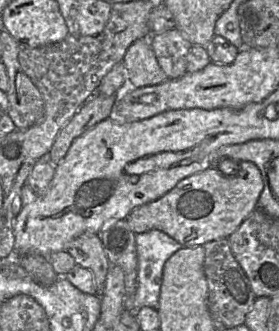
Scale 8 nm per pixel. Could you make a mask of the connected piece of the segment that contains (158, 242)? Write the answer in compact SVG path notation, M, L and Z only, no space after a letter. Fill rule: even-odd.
M158 229L137 233L135 241L138 273L133 311L143 306L157 308L164 264L183 245Z

